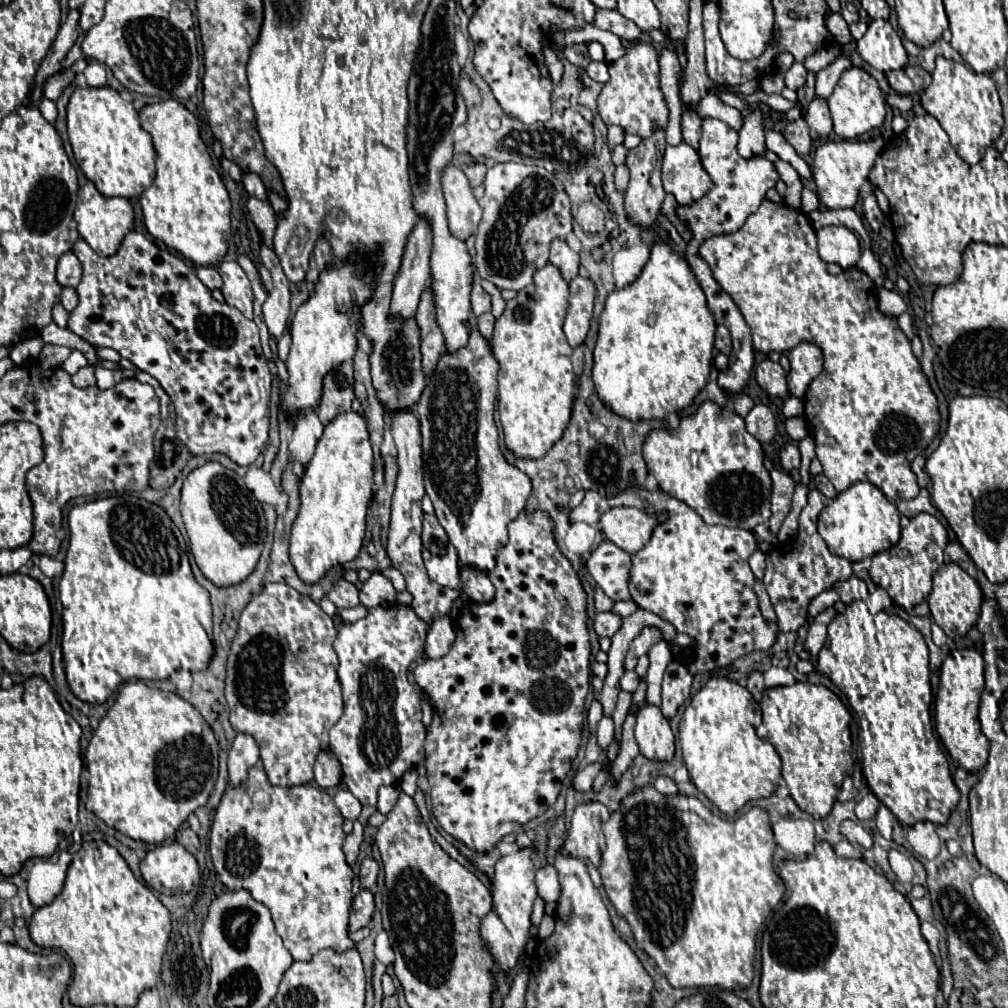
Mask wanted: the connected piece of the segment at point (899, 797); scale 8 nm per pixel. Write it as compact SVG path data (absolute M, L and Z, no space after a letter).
M852 601L846 605L846 615L838 613L828 625L828 639L820 649L816 669L824 673L848 699L850 707L858 715L860 725L860 749L862 749L862 771L874 791L894 817L910 827L916 821L946 823L950 811L956 807L960 793L950 777L946 755L942 753L930 717L932 689L928 669L928 647L916 627L910 627L904 619L888 613L870 615L864 601Z

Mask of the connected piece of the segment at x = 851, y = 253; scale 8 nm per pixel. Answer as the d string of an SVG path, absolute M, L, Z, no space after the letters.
M830 225L818 233L818 251L822 261L838 263L842 269L854 267L860 259L860 243L852 229L844 225Z

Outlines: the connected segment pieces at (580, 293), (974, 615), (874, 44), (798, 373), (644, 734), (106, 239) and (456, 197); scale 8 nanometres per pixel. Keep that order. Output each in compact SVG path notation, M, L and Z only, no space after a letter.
M576 275L570 281L570 299L568 299L570 307L564 321L564 333L568 337L570 347L582 345L588 335L594 297L596 297L596 285L588 277Z
M946 563L934 573L934 589L928 597L930 617L950 639L964 637L976 625L980 615L980 603L982 603L982 591L978 583L956 563Z
M874 19L868 25L866 35L858 41L858 53L870 67L884 73L902 69L908 61L902 39L884 19Z
M800 343L788 353L788 359L790 359L790 373L788 373L790 395L804 399L808 385L822 371L822 351L812 343Z
M644 705L636 719L636 741L648 759L672 759L674 735L658 705Z
M88 181L78 191L78 207L74 211L74 221L78 223L78 233L88 241L88 245L100 253L102 257L108 257L116 253L120 247L120 241L128 231L132 231L134 225L134 209L128 199L124 197L106 197L102 195L92 181Z
M448 165L444 169L442 189L448 207L450 233L456 239L466 241L470 235L476 235L476 227L482 219L482 209L474 199L472 187L468 185L464 171L460 171L454 165Z

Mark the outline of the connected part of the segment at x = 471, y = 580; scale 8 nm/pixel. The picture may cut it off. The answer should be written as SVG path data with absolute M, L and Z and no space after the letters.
M460 565L460 581L464 593L476 603L484 603L494 597L494 585L488 575L474 565Z

